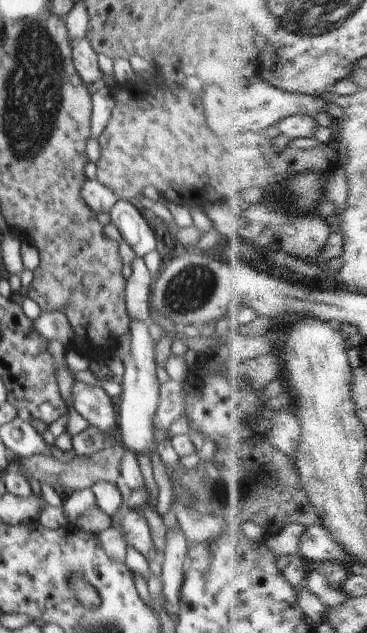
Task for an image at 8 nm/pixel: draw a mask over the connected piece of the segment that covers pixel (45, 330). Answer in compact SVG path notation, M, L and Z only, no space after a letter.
M61 311L42 312L38 319L32 320L32 327L45 339L60 341L67 349L76 337L74 327Z

